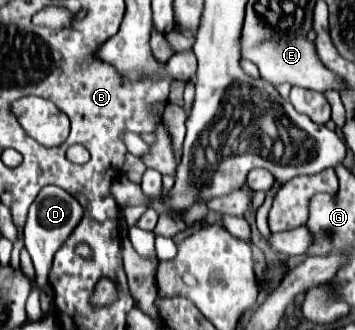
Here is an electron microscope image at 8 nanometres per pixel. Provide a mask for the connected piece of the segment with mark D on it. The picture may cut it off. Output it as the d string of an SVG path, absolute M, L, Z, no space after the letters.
M53 185L43 187L39 191L37 199L31 203L31 209L29 209L29 215L27 215L27 223L25 223L25 247L27 247L27 251L29 251L31 259L33 259L33 265L35 265L37 289L39 289L40 293L40 306L44 313L52 311L54 306L53 298L43 290L43 286L47 283L47 275L49 275L51 263L53 263L53 255L65 243L65 239L73 233L75 225L81 219L83 219L81 203L71 193L67 193L61 187L53 187Z

